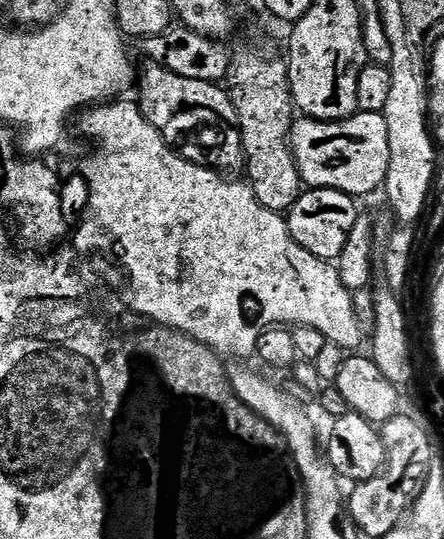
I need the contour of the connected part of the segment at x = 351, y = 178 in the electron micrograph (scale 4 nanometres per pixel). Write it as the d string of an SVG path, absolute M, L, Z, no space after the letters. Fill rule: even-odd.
M357 111L347 120L293 119L291 125L291 148L298 174L308 188L329 188L344 192L347 196L361 198L368 196L375 188L385 187L387 166L390 163L389 133L383 112Z

